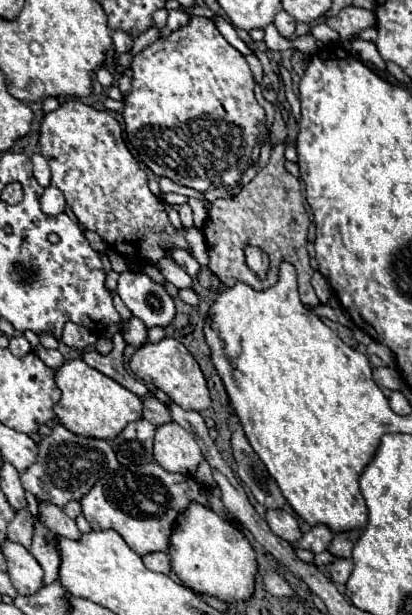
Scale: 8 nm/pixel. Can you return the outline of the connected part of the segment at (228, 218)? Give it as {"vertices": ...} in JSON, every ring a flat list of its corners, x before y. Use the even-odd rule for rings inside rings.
{"vertices":[[275,144,271,150,269,162,255,174,251,182,247,182,241,188,241,192,235,198,229,198,229,200,221,198,211,202,209,216,203,226,205,242,209,248,209,270,223,282,223,286,245,282,255,290,265,290,277,282,279,262,287,260,297,270,301,302,311,308,317,308,319,300,311,286,313,268,309,264,309,254,307,254,307,228,311,222,303,206,299,180,283,168,283,160,285,160,283,150,285,150,285,144],[247,246,257,246,265,250,269,256,271,264,263,280,245,262]]}

